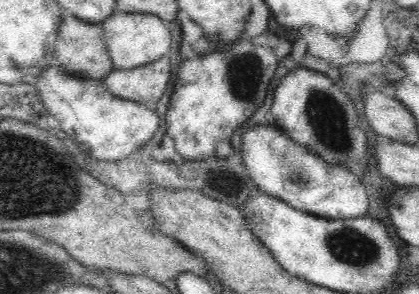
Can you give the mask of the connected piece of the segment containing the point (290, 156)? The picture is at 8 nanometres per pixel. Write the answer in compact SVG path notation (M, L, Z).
M250 125L243 129L243 167L260 192L329 220L359 218L367 214L369 195L361 178L351 170L334 162L329 164L306 146L295 142L276 125Z

